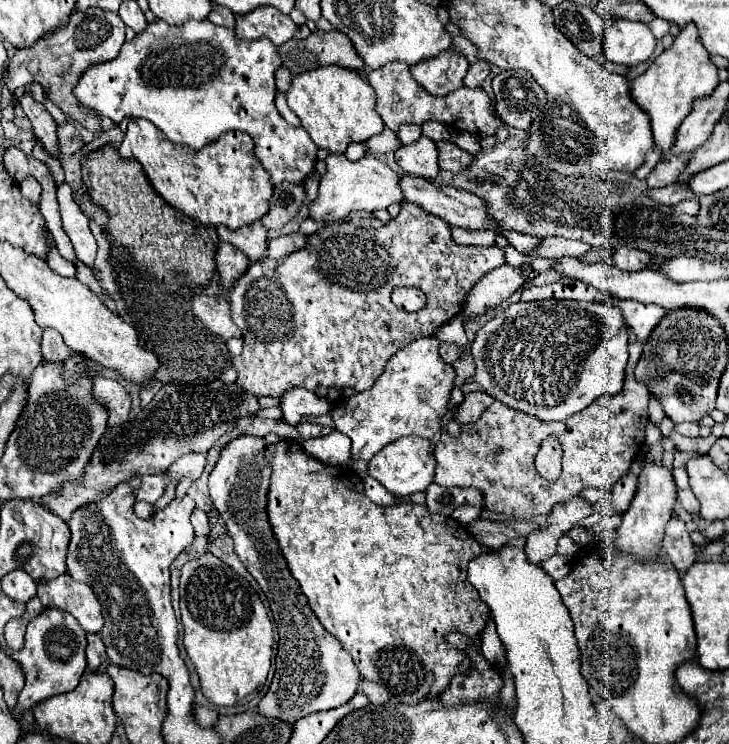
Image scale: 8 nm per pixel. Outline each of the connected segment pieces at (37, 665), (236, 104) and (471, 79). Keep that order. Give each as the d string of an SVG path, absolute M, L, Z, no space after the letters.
M45 608L37 618L33 618L27 624L23 648L19 652L11 652L11 656L17 662L21 662L25 676L27 676L25 688L21 690L21 694L17 698L17 706L11 710L15 720L21 720L23 714L29 712L35 704L39 704L51 696L71 692L79 684L79 680L87 668L85 646L87 646L87 634L69 612Z
M155 20L131 42L125 42L115 60L91 66L81 76L75 96L81 104L93 108L99 116L111 118L115 124L125 116L147 118L171 142L191 146L193 150L215 142L229 130L247 132L255 142L255 158L269 172L273 184L291 182L303 186L307 176L315 170L317 148L303 128L285 122L275 108L273 96L277 88L273 76L279 66L281 60L277 48L269 40L239 40L231 28L215 26L209 20L189 20L183 26L169 26L163 20Z
M483 60L473 62L471 68L469 68L469 72L467 72L467 76L465 76L465 80L463 80L465 86L467 86L467 88L477 88L477 86L481 86L481 82L487 78L489 70L491 70L491 66L489 66L487 62L483 62Z

